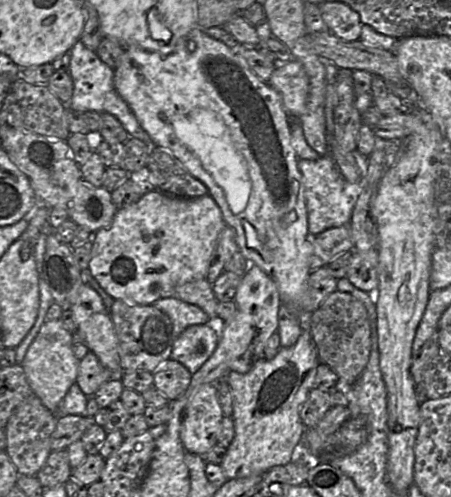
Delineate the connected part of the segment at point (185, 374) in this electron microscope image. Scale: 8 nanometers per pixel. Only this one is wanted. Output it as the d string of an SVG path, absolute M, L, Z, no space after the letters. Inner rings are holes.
M171 358L154 371L154 386L169 400L180 397L188 388L193 374L180 362Z

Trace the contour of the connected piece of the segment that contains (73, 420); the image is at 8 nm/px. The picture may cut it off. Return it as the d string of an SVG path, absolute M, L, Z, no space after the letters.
M66 415L58 417L57 426L51 435L51 450L66 450L67 447L81 440L84 432L95 422L94 417L81 415Z

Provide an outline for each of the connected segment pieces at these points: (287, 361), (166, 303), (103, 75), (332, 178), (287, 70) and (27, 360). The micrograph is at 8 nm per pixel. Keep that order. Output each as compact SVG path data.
M303 329L296 343L290 347L281 347L274 358L256 360L246 373L236 371L227 373L233 399L235 435L220 465L228 480L263 475L275 466L286 465L291 461L293 450L304 432L299 410L313 388L319 364L310 330Z
M160 298L151 305L169 316L173 325L174 338L179 336L188 326L206 324L210 320L200 307L177 298Z
M80 40L70 50L71 60L69 74L73 80L73 94L68 105L78 112L106 112L115 116L130 136L143 141L149 147L149 155L157 147L148 133L141 127L139 121L128 104L121 98L114 87L114 69L106 65L95 52L88 49Z
M330 153L315 160L299 159L298 167L304 184L308 231L317 234L332 227L348 225L356 200L362 191L361 184L348 183Z
M299 61L277 64L267 82L280 94L289 115L299 117L305 112L309 80Z
M61 319L45 320L21 362L31 389L54 414L58 413L60 402L70 386L76 382L81 361L74 355L72 334L73 332L65 328Z

